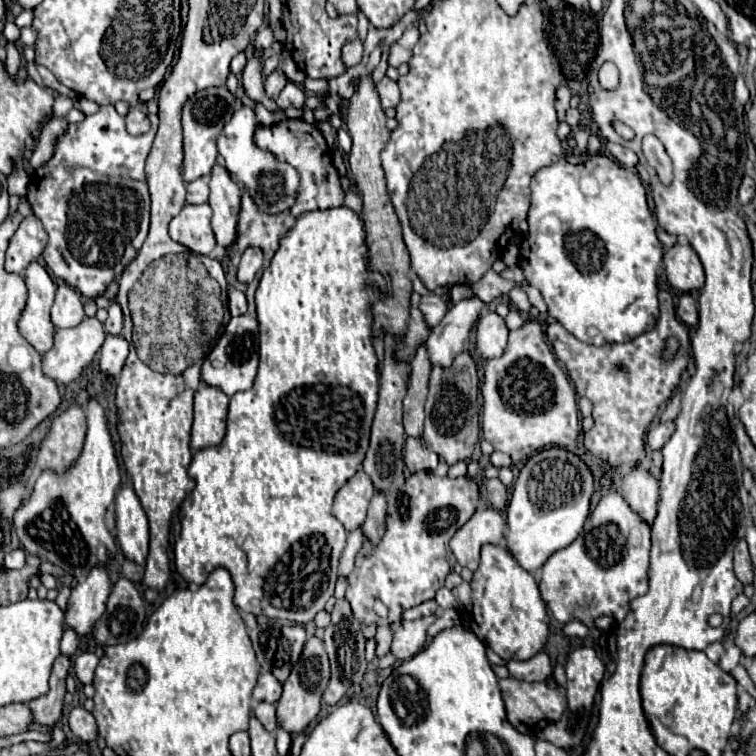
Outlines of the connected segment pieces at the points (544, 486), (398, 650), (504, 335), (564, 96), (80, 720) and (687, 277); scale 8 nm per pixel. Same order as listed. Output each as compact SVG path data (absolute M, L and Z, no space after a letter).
M562 447L542 449L526 461L514 481L512 499L506 509L508 549L526 571L534 573L552 553L568 547L578 537L590 513L592 493L592 471L578 455Z
M430 617L414 619L414 621L402 621L402 625L394 633L392 641L392 655L400 661L414 657L418 651L422 651L426 643L426 629L432 623Z
M490 311L484 313L476 325L476 351L482 359L494 359L500 357L508 343L508 327L504 319Z
M560 85L556 89L556 111L558 111L558 119L564 121L564 113L568 109L568 103L570 103L570 89L566 85Z
M74 707L70 711L68 725L70 725L70 731L86 743L98 739L98 725L94 721L94 715L88 713L84 707Z
M676 243L672 249L664 253L666 277L676 291L690 293L700 291L704 285L704 269L688 243Z

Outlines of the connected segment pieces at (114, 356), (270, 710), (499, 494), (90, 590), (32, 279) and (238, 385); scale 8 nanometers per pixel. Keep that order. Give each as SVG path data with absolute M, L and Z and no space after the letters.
M108 335L100 349L100 369L106 375L120 375L122 365L128 357L128 341L120 335Z
M258 703L254 707L254 717L258 717L260 723L264 725L264 729L270 731L270 733L274 733L278 729L278 725L276 725L276 707L274 705Z
M488 479L488 481L486 481L486 489L488 489L488 501L490 501L496 509L504 511L506 503L508 503L508 491L506 491L506 487L500 483L500 479Z
M94 567L90 575L72 589L68 607L64 611L64 625L84 637L92 631L94 623L106 611L106 601L110 593L110 579L104 567Z
M32 261L24 271L24 283L28 289L28 299L18 319L18 329L38 353L46 353L54 339L50 307L54 303L56 285L38 261Z
M250 315L232 317L216 341L214 349L202 363L202 381L206 385L222 389L228 397L252 387L258 371L258 321Z

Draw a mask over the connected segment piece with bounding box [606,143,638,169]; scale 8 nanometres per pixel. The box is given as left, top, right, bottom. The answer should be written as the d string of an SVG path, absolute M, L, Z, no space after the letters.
M608 143L606 147L608 147L610 155L612 155L622 167L626 167L626 169L634 169L634 167L638 165L638 157L636 157L634 151L630 151L630 149L622 147L622 145L616 145L616 143Z

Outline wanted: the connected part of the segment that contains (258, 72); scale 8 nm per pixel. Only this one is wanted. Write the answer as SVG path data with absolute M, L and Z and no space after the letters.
M254 49L254 55L248 59L246 69L242 73L242 85L248 93L248 97L256 103L262 103L268 111L276 111L280 109L272 99L266 97L264 93L264 83L262 83L262 55L264 49Z

